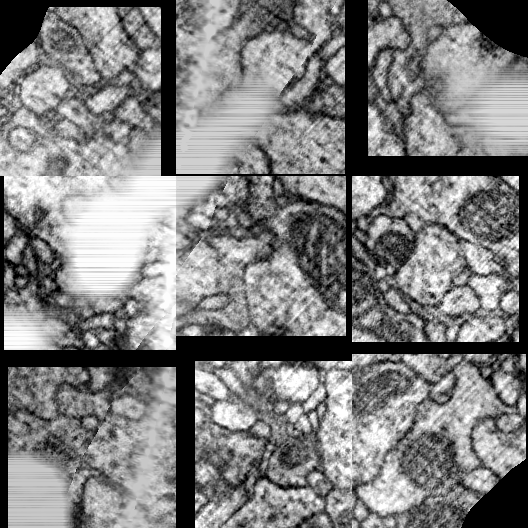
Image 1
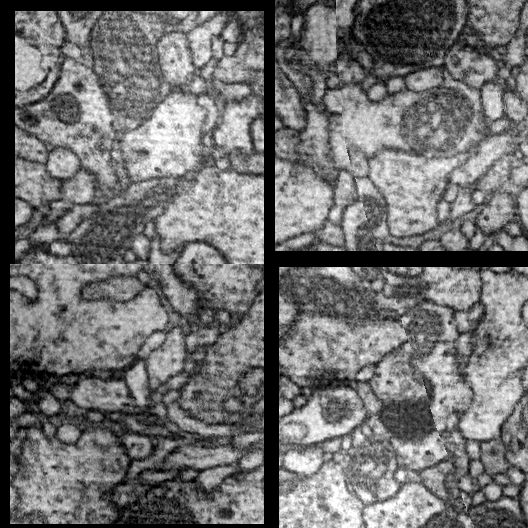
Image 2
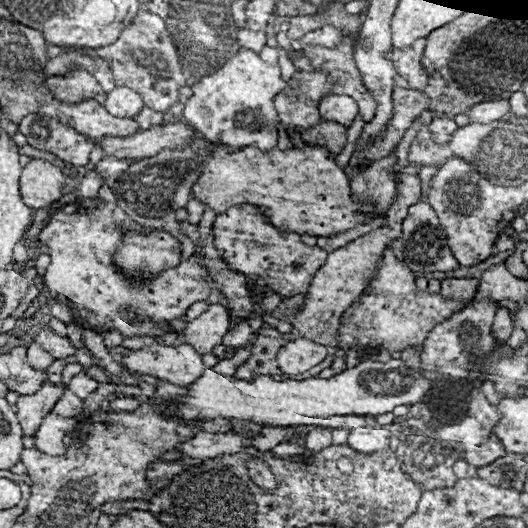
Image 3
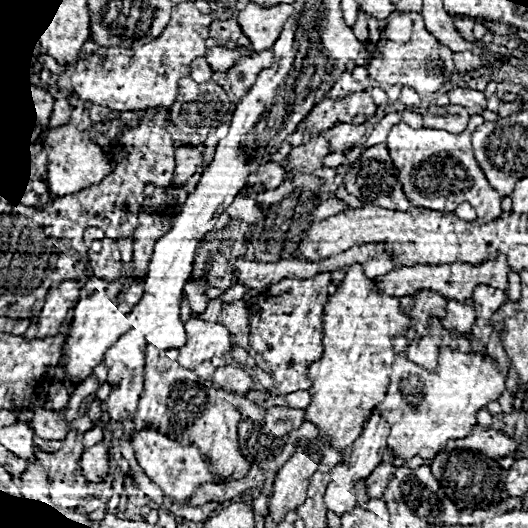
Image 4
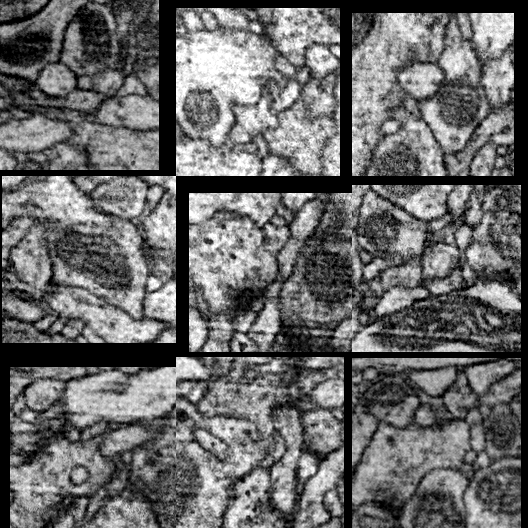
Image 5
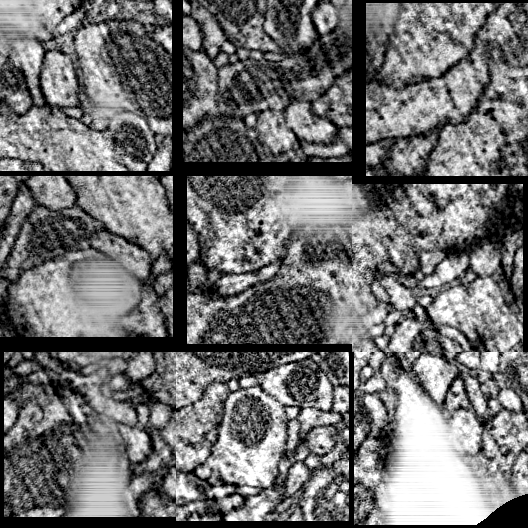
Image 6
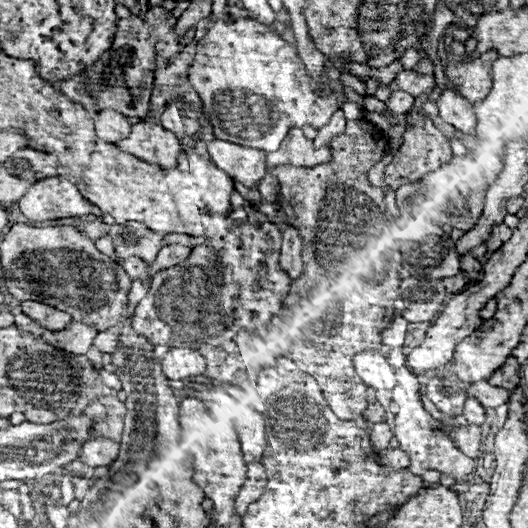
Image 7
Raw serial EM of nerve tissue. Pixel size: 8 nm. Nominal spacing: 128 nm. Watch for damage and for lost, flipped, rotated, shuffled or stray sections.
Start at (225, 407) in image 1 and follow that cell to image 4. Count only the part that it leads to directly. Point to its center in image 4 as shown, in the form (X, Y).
(187, 159)

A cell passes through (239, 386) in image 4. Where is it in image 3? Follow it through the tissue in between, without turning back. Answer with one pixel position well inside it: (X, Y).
(82, 283)

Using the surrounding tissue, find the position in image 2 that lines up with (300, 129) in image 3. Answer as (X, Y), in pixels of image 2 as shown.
(239, 167)

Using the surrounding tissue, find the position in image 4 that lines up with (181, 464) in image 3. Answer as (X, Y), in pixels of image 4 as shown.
(41, 303)

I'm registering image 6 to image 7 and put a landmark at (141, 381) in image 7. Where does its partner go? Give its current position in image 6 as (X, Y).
(272, 80)

